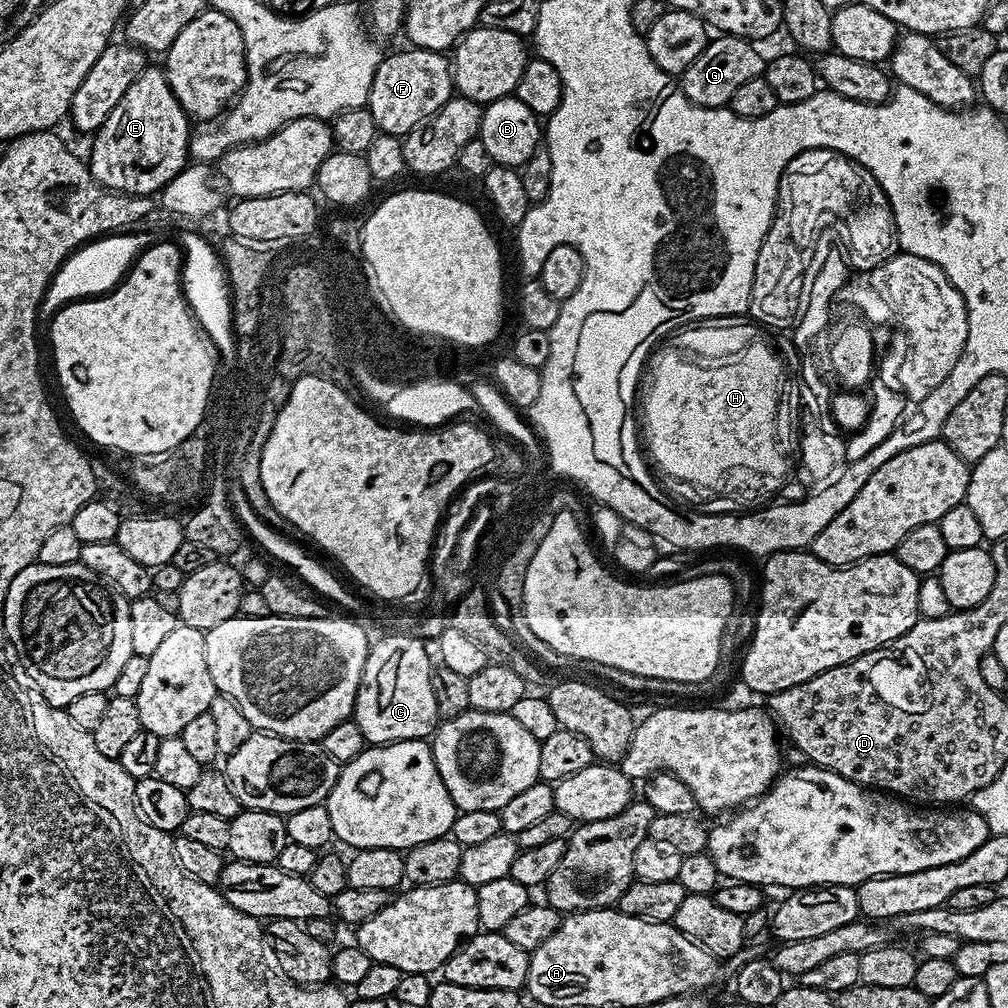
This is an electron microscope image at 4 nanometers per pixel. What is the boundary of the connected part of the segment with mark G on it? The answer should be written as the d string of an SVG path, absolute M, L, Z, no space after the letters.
M717 35L709 39L708 45L690 62L688 69L678 80L678 87L691 104L703 108L722 108L734 98L734 90L750 82L750 78L763 76L766 67L766 56L759 52L757 45L742 36Z

